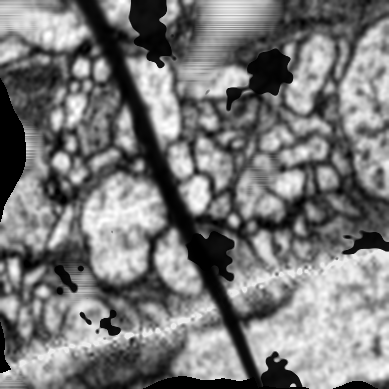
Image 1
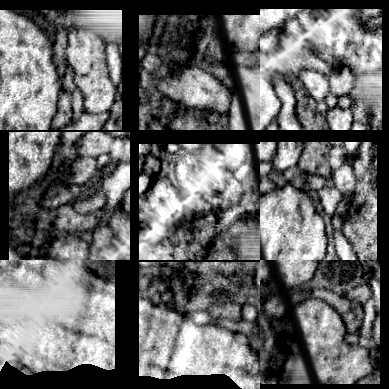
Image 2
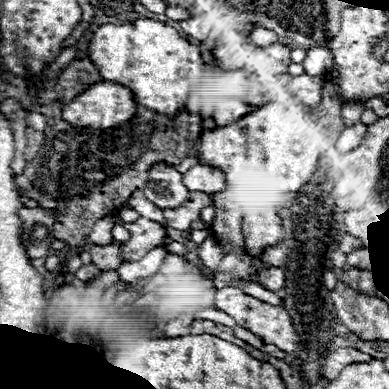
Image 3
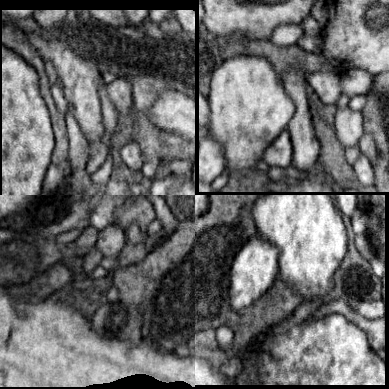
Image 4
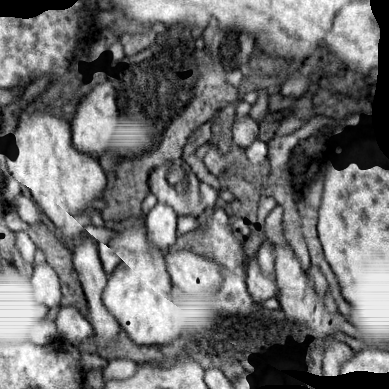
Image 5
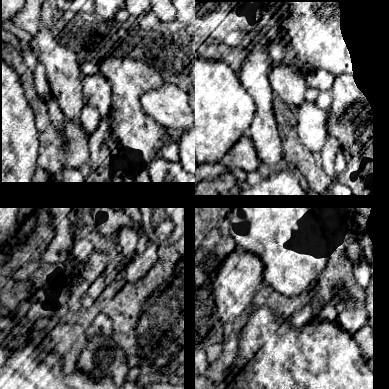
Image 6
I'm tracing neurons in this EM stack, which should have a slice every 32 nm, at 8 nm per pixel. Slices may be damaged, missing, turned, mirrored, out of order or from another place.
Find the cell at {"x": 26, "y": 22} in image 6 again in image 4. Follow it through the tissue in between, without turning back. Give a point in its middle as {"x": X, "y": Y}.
{"x": 52, "y": 15}

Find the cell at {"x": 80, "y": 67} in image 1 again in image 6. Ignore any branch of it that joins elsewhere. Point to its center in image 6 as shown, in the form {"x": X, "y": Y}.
{"x": 324, "y": 80}

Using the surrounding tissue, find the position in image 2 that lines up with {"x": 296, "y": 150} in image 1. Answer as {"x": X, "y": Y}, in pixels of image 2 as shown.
{"x": 115, "y": 141}

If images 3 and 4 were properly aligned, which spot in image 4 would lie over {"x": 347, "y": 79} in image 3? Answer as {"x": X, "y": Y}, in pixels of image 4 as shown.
{"x": 340, "y": 51}

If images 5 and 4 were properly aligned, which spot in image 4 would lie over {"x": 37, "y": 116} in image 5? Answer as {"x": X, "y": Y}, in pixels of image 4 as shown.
{"x": 311, "y": 281}

